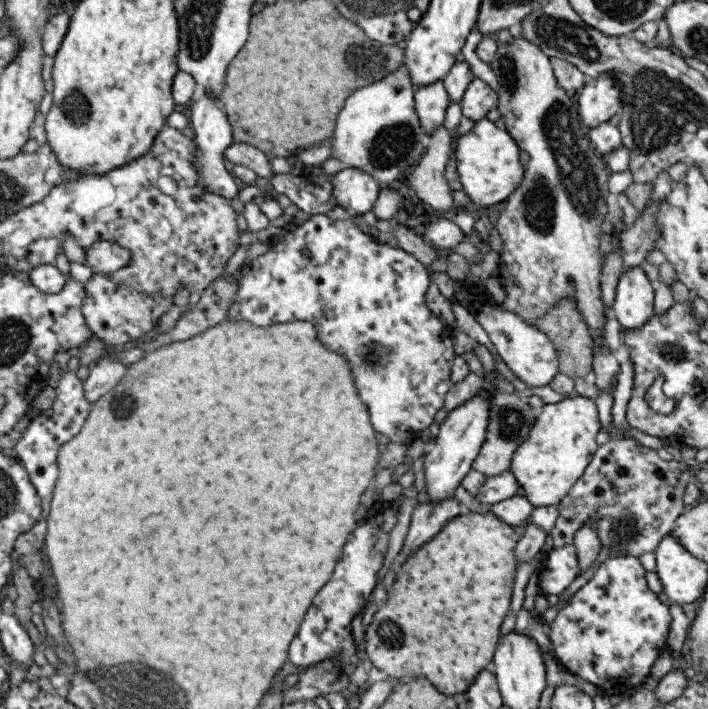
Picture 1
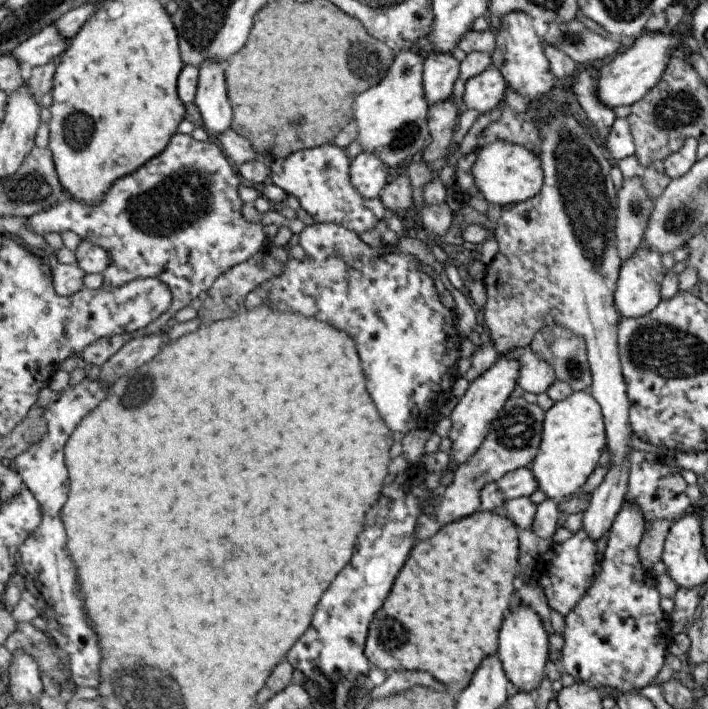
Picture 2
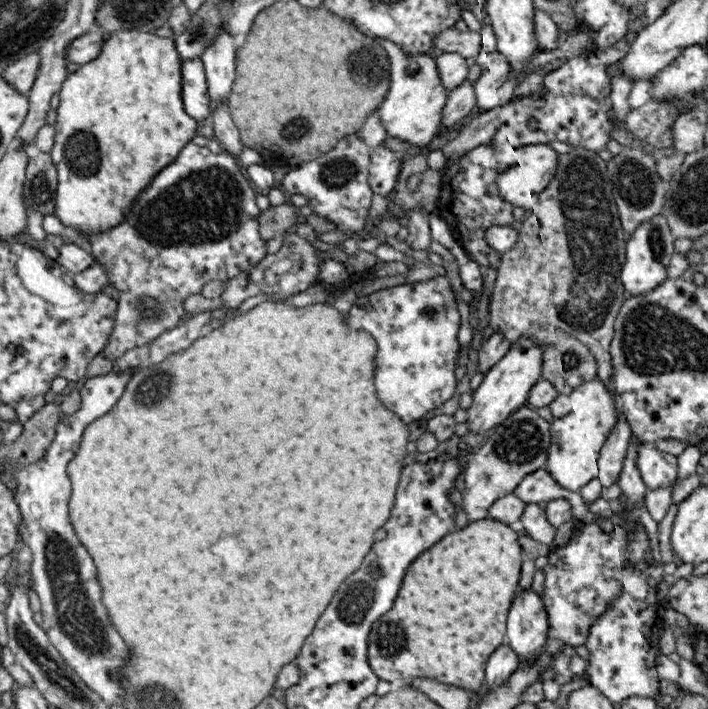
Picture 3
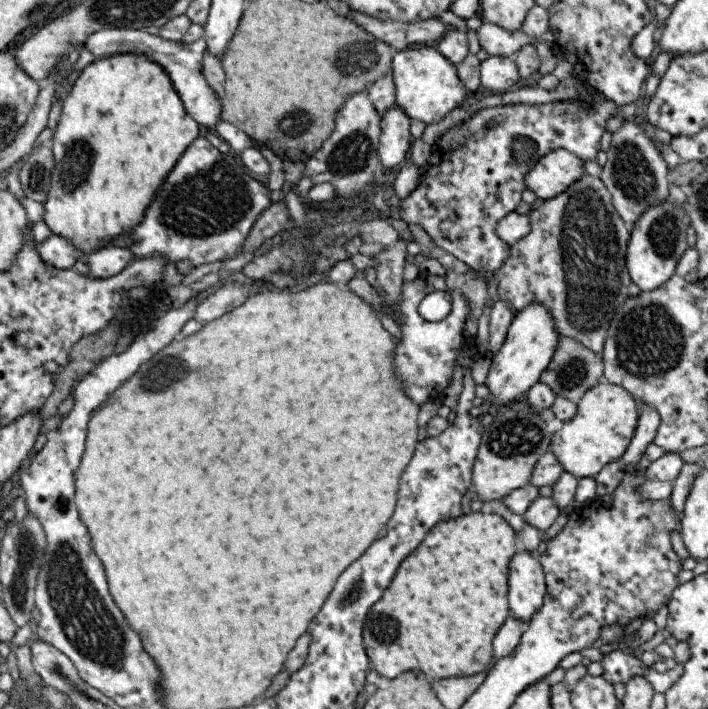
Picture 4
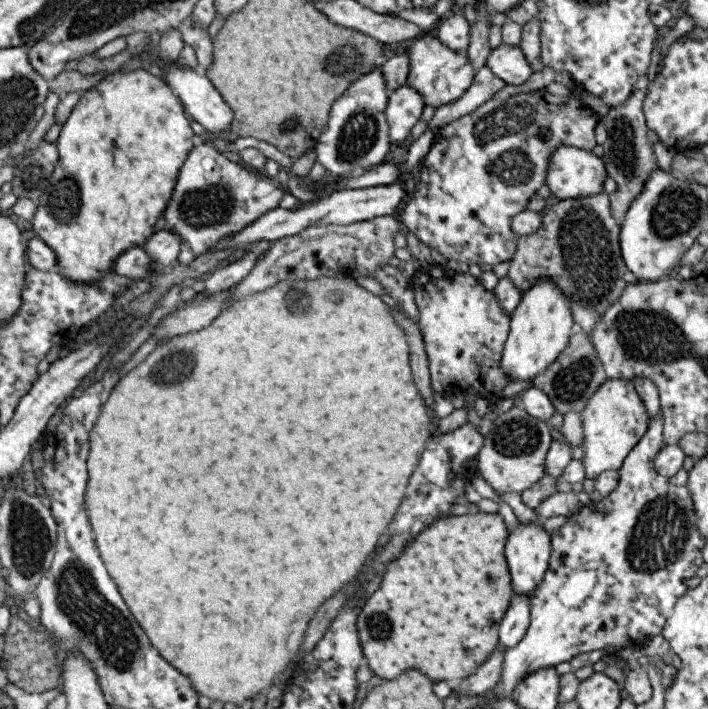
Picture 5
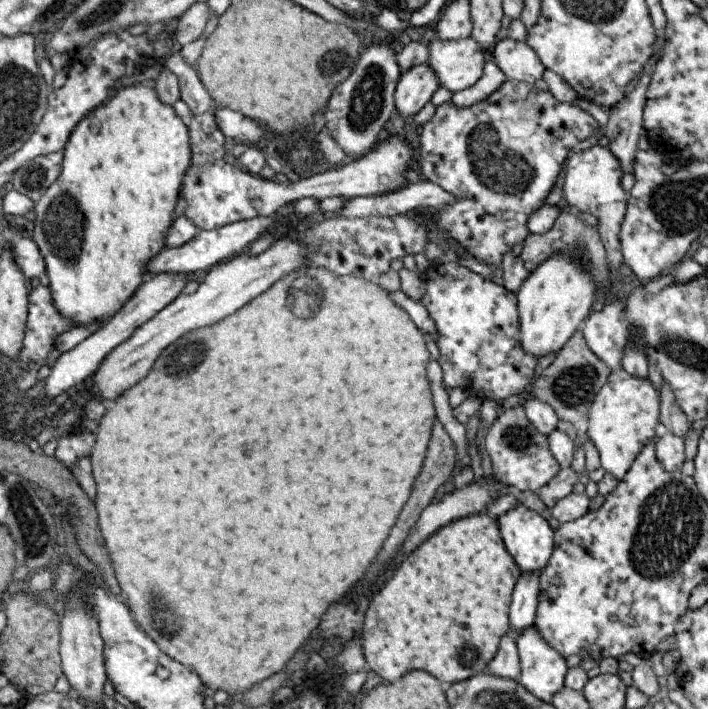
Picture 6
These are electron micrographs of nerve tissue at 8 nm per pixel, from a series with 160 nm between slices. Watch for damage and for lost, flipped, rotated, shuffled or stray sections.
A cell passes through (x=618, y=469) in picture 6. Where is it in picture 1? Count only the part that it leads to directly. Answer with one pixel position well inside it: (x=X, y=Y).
(x=565, y=437)

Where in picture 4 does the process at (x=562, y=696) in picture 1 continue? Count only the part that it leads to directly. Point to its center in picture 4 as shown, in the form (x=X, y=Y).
(x=593, y=699)

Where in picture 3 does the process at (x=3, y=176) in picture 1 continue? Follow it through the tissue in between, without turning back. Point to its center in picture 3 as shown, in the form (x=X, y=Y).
(x=40, y=182)

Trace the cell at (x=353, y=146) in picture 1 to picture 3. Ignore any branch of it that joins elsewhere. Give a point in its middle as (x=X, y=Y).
(x=411, y=112)

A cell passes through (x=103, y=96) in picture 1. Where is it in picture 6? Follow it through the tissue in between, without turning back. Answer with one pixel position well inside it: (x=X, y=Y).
(x=106, y=216)

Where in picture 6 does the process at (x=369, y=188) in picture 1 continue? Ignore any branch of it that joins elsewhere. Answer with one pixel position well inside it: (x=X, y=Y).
(x=415, y=86)

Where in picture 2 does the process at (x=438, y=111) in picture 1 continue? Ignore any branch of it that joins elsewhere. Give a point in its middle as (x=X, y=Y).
(x=441, y=71)

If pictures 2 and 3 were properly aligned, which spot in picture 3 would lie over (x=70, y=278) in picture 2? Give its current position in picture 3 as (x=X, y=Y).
(x=72, y=286)

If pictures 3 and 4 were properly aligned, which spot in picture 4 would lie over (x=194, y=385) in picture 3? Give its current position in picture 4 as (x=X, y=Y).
(x=192, y=377)

